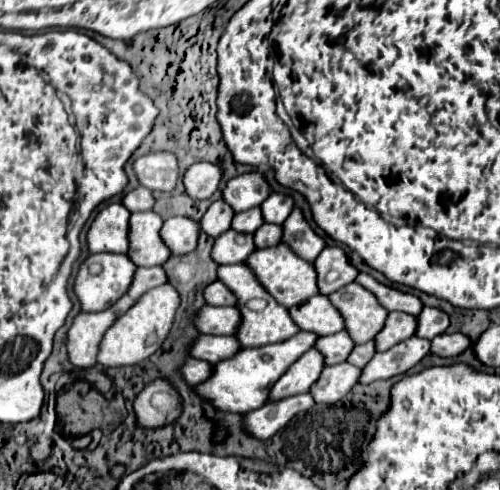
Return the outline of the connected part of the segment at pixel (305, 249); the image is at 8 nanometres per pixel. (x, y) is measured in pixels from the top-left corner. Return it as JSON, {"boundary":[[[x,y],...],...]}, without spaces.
{"boundary":[[[293,210],[285,220],[281,242],[287,244],[299,258],[307,262],[313,262],[321,252],[321,248],[325,248],[325,242],[311,230],[301,210]]]}

